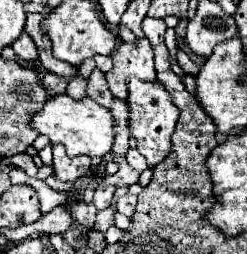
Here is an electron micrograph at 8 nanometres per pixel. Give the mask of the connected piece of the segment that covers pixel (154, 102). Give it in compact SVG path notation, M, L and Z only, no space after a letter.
M138 78L128 80L128 102L130 102L130 132L138 142L136 148L146 158L148 166L154 168L170 154L170 136L178 120L178 110L158 82L150 84Z

